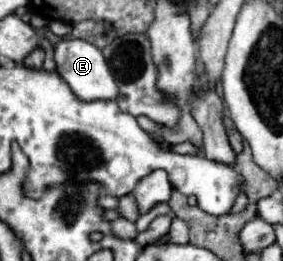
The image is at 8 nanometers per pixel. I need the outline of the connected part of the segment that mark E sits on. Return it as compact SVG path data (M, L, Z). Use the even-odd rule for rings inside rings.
M61 39L55 45L55 63L57 63L57 73L61 79L71 87L77 99L83 101L97 101L97 99L117 99L119 89L115 83L115 77L111 75L111 69L107 67L107 61L103 59L101 49L95 45L83 41L83 39Z

